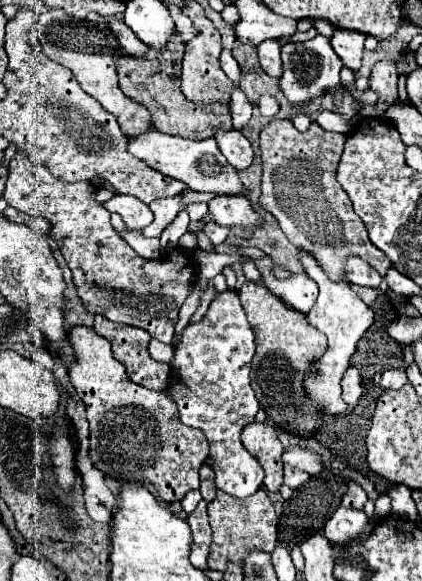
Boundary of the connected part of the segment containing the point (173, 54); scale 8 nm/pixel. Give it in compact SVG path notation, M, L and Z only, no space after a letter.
M179 35L165 49L149 49L143 61L127 57L117 61L119 85L125 95L143 103L153 115L153 127L167 135L179 135L185 139L209 139L215 135L215 123L231 123L231 111L227 105L197 105L181 93L181 61L185 43Z

